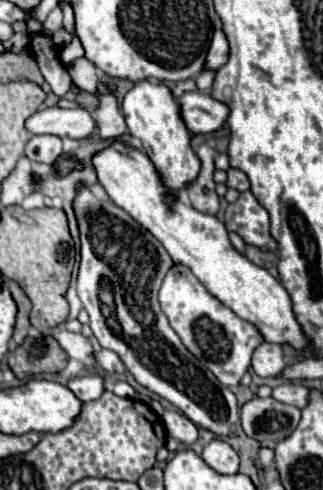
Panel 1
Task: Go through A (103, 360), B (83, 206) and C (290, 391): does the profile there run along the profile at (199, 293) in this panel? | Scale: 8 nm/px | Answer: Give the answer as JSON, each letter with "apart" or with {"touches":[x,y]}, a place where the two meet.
{"A":"apart","B":{"touches":[179,336]},"C":"apart"}

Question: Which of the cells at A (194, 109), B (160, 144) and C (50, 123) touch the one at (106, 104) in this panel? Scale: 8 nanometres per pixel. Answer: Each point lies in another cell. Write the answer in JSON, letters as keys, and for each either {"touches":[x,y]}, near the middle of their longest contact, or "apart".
{"A":"apart","B":{"touches":[124,119]},"C":{"touches":[95,120]}}

